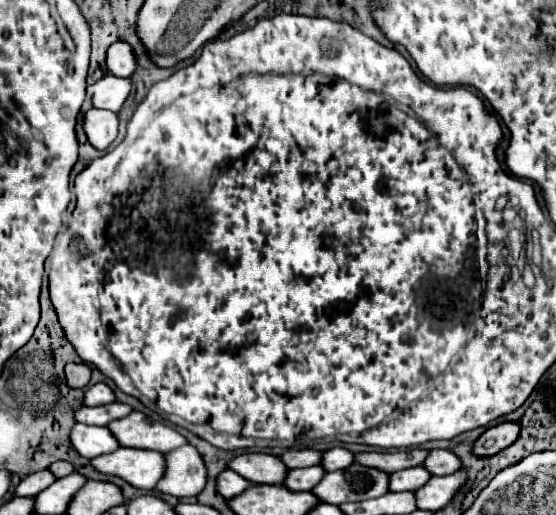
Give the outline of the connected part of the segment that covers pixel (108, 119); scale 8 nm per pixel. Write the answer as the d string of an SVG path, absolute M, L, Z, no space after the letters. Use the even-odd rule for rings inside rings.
M88 109L84 113L82 121L84 133L94 149L104 151L118 135L118 117L116 113L110 111L100 111L100 109Z

